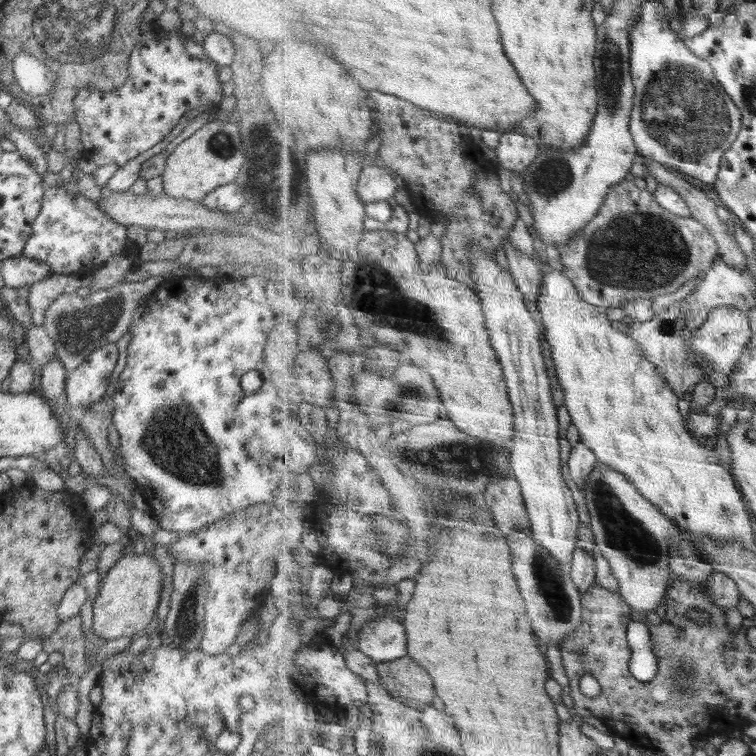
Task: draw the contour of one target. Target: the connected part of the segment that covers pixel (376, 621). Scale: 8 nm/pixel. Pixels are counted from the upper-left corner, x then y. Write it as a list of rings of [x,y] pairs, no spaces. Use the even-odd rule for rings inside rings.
[[[379,610],[359,633],[359,646],[378,663],[409,655],[409,632],[394,612]]]

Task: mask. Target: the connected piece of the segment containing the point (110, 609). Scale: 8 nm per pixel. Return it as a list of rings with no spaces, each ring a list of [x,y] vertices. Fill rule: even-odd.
[[[124,554],[118,559],[115,566],[104,575],[99,595],[93,603],[94,634],[100,636],[104,642],[124,636],[140,635],[150,621],[157,614],[161,599],[162,572],[150,554]]]

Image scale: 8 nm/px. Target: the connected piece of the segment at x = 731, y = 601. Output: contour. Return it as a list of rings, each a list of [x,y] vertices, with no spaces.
[[[716,572],[706,583],[698,587],[703,589],[706,595],[710,595],[711,599],[725,612],[736,608],[740,604],[740,598],[743,598],[737,581],[720,572]]]

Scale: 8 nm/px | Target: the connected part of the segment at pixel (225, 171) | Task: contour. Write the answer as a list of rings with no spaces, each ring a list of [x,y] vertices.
[[[212,120],[183,140],[166,159],[163,192],[178,199],[200,201],[209,192],[235,182],[245,156],[238,123]]]

